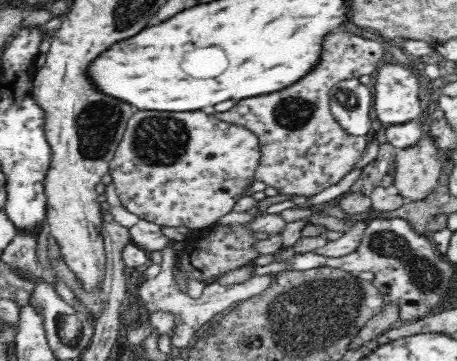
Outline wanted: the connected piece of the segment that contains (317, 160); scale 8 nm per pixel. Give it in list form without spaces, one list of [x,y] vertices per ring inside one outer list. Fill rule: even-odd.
[[[338,30],[337,33],[325,40],[322,45],[322,61],[304,79],[300,79],[292,87],[282,89],[278,93],[240,101],[232,109],[224,111],[224,113],[216,111],[212,115],[224,123],[239,125],[257,137],[260,157],[255,169],[255,181],[260,181],[266,187],[276,189],[278,194],[306,195],[308,197],[318,195],[324,189],[342,181],[344,176],[356,167],[356,163],[365,155],[367,144],[371,139],[371,137],[354,137],[340,127],[331,112],[331,89],[340,81],[357,79],[361,75],[373,76],[375,69],[382,63],[382,53],[380,41],[371,41],[368,37],[364,39],[364,36],[347,35]]]

